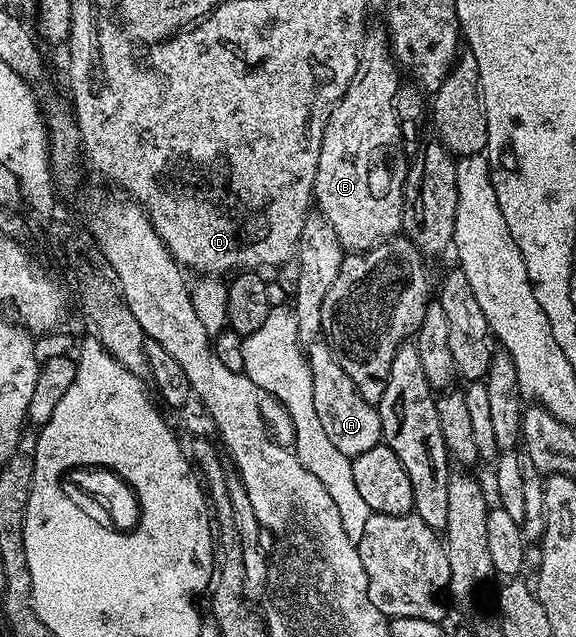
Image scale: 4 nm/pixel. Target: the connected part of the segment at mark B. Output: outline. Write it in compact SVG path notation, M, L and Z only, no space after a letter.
M368 29L363 36L356 75L342 100L328 118L321 140L320 160L314 187L314 205L330 224L337 240L347 252L366 252L394 239L403 225L403 182L407 178L408 159L403 159L405 143L399 135L399 117L395 111L395 97L401 85L401 71L391 52L391 39L386 29Z

